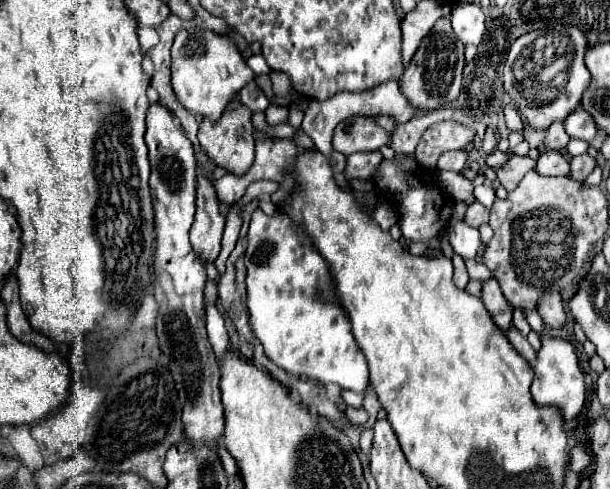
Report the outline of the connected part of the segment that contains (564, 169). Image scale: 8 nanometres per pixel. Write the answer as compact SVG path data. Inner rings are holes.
M546 151L536 161L536 173L540 175L570 175L570 163L558 151Z

